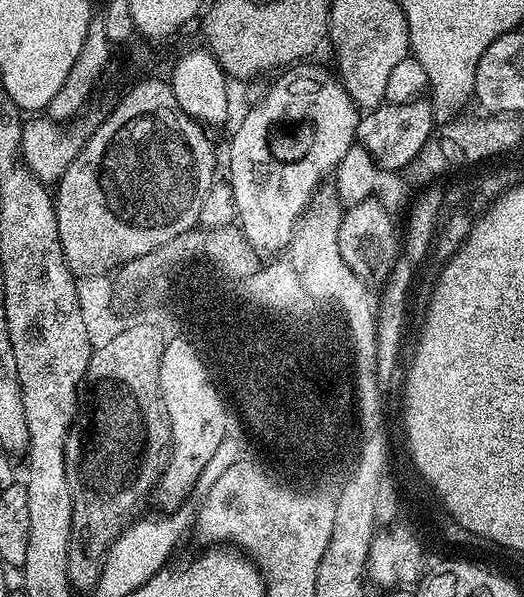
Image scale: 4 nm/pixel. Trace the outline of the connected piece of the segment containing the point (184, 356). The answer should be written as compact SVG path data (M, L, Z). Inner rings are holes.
M172 346L171 353L161 357L163 363L163 393L166 393L167 407L174 422L172 428L171 458L163 469L153 490L154 500L159 500L164 510L170 511L184 500L191 488L199 485L201 471L205 471L209 459L217 452L217 447L228 440L227 407L225 397L208 384L209 376L203 370L195 354L189 347ZM183 497L183 498L182 498Z

